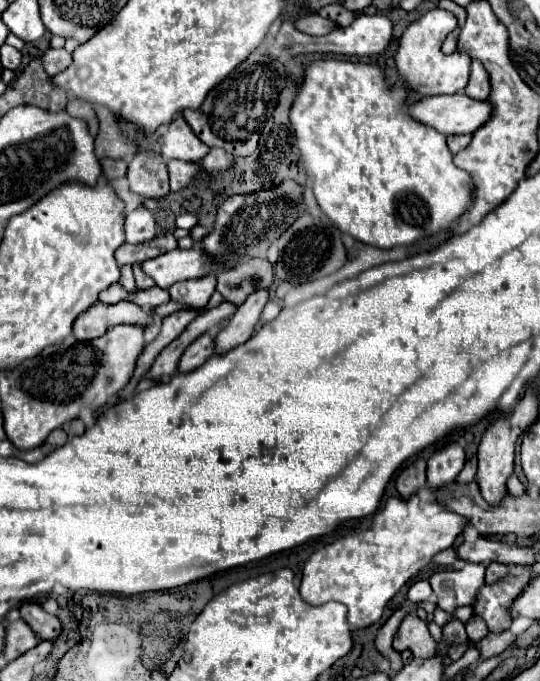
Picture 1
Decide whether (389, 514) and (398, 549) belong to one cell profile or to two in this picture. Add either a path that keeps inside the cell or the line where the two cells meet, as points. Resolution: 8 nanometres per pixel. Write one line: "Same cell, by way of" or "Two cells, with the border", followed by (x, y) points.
Same cell, by way of (396, 532)

